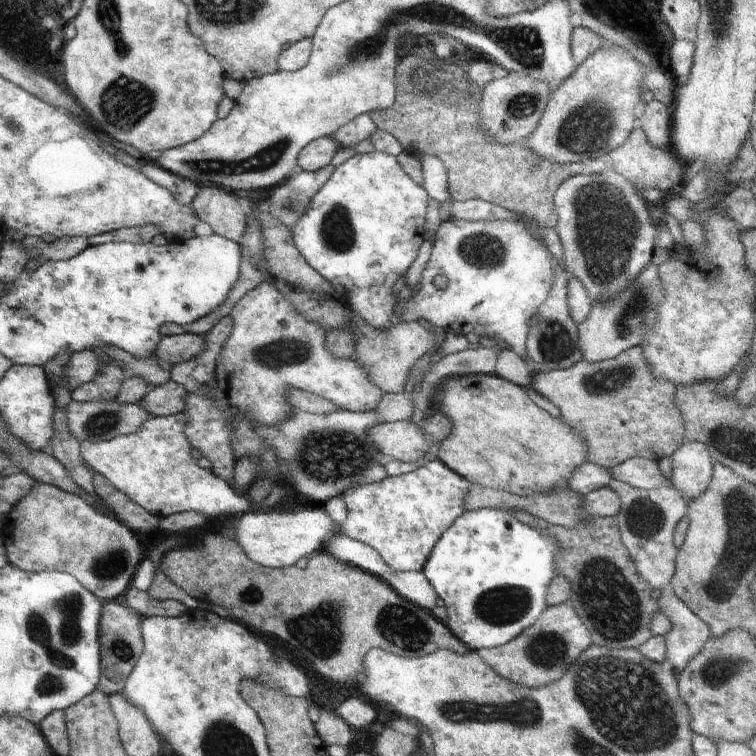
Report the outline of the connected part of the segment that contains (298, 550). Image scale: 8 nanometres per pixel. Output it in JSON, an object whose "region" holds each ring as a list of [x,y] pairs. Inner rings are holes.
{"region":[[[294,508],[294,510],[256,510],[238,516],[234,522],[234,538],[236,544],[244,550],[244,554],[260,564],[274,569],[294,566],[302,557],[309,557],[324,548],[334,534],[338,534],[339,526],[322,508]]]}

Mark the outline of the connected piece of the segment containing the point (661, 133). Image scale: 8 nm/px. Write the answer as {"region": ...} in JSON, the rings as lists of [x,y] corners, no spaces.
{"region":[[[652,100],[650,104],[646,104],[644,114],[640,116],[640,128],[644,130],[644,134],[646,134],[648,142],[652,142],[652,146],[669,145],[670,134],[672,134],[671,110],[662,102]]]}

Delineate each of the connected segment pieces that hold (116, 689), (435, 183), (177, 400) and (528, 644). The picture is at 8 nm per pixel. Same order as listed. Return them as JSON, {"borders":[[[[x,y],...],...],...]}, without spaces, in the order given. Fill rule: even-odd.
{"borders":[[[[122,599],[104,602],[100,616],[98,642],[100,642],[101,673],[97,690],[106,695],[121,693],[128,676],[143,653],[144,641],[141,635],[141,620],[143,618],[128,607]]],[[[420,154],[424,185],[429,197],[436,202],[446,202],[450,196],[448,170],[440,158],[430,154]]],[[[170,379],[162,386],[151,387],[148,394],[141,400],[140,406],[148,410],[150,417],[166,417],[182,413],[186,410],[184,406],[186,393],[182,385]]],[[[562,603],[549,605],[532,626],[509,643],[492,649],[480,649],[476,654],[502,678],[508,678],[510,682],[524,688],[544,688],[560,680],[566,674],[568,666],[576,662],[576,658],[580,658],[580,654],[588,646],[592,646],[590,632],[580,622],[576,610]]]]}

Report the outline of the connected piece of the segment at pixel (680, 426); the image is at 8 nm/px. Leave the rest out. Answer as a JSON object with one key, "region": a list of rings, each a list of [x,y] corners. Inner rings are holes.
{"region":[[[640,345],[611,359],[597,362],[582,360],[567,369],[540,369],[532,377],[531,387],[552,402],[560,410],[566,424],[572,426],[586,440],[589,445],[586,461],[602,468],[611,469],[634,457],[658,462],[671,457],[678,446],[686,441],[684,418],[676,408],[676,385],[668,380],[654,378],[652,368],[648,366],[648,358],[644,358],[644,350]]]}

